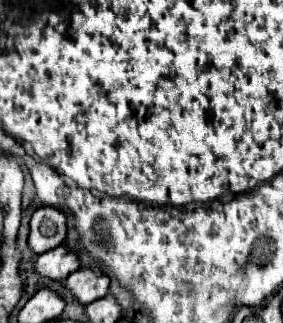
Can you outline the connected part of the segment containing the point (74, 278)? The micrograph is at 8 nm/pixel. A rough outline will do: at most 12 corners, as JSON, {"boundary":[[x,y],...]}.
{"boundary":[[75,270],[65,288],[85,306],[107,296],[109,278],[97,270]]}

